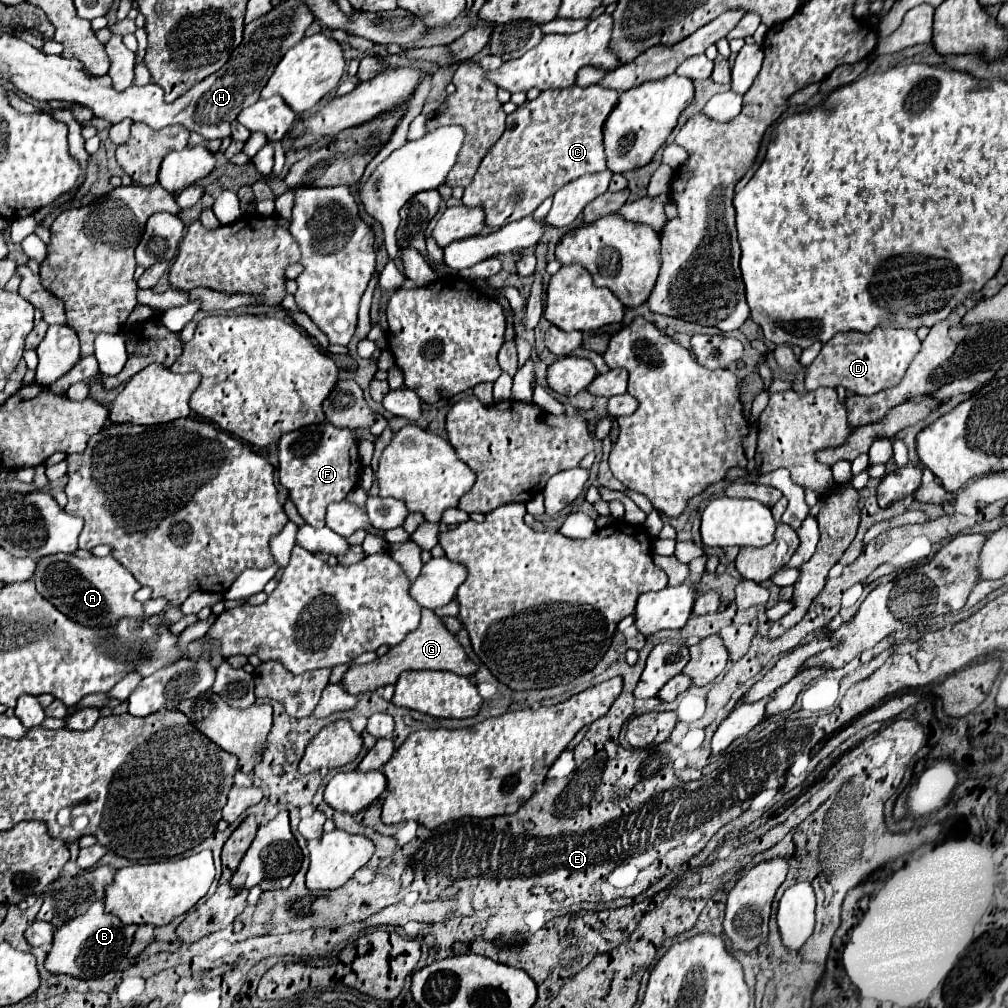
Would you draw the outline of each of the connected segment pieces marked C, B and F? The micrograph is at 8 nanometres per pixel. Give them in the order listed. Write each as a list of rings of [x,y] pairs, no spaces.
[[[569,86],[563,90],[547,90],[541,92],[537,100],[529,102],[523,108],[517,108],[513,114],[507,116],[507,126],[503,136],[489,148],[487,156],[483,158],[473,182],[465,188],[463,204],[465,206],[481,206],[485,210],[487,226],[501,228],[507,222],[515,222],[525,218],[537,210],[537,206],[553,196],[559,188],[569,184],[571,180],[589,174],[589,172],[603,172],[607,170],[607,158],[603,152],[603,124],[611,110],[615,108],[619,98],[617,90],[609,90],[603,86]]]
[[[95,902],[83,916],[73,918],[55,930],[51,952],[45,958],[45,968],[51,974],[67,974],[83,980],[105,976],[107,972],[119,968],[133,942],[135,930],[135,924],[123,924],[117,916],[103,910],[103,902]]]
[[[323,422],[283,434],[279,440],[279,482],[289,490],[303,520],[315,528],[325,526],[327,504],[343,500],[357,486],[359,468],[357,440],[349,428]]]

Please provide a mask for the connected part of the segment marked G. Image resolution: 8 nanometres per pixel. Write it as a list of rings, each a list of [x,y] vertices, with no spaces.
[[[423,608],[423,618],[417,630],[413,630],[411,634],[407,634],[407,638],[403,638],[403,642],[399,642],[399,646],[389,648],[389,652],[381,658],[377,658],[371,664],[351,664],[349,670],[345,672],[341,684],[345,688],[345,692],[359,696],[365,692],[373,692],[381,686],[387,684],[395,684],[399,680],[399,674],[405,670],[449,670],[461,676],[473,676],[477,672],[477,664],[473,664],[463,646],[457,642],[457,638],[443,626],[443,622],[433,614],[433,610]]]

